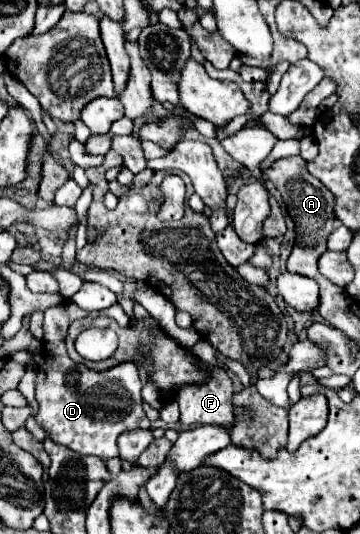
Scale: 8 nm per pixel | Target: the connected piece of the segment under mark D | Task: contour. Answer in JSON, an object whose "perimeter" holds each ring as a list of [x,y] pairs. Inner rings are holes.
{"perimeter":[[[65,300],[63,304],[55,308],[45,310],[45,322],[43,322],[43,358],[45,364],[39,368],[37,382],[35,382],[35,400],[39,404],[39,412],[35,414],[35,420],[39,426],[45,428],[47,436],[61,446],[67,446],[79,454],[91,454],[99,458],[113,458],[119,456],[117,452],[117,436],[127,430],[137,430],[137,428],[149,428],[151,422],[145,416],[141,408],[141,382],[137,376],[137,366],[133,362],[121,362],[109,370],[95,372],[89,370],[83,364],[77,364],[69,358],[65,340],[69,324],[79,318],[79,306]]]}

